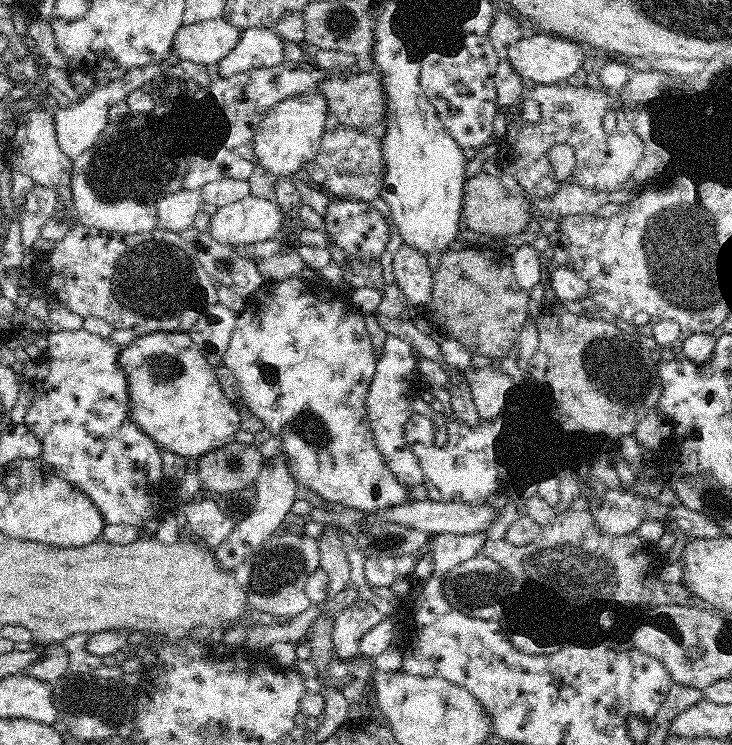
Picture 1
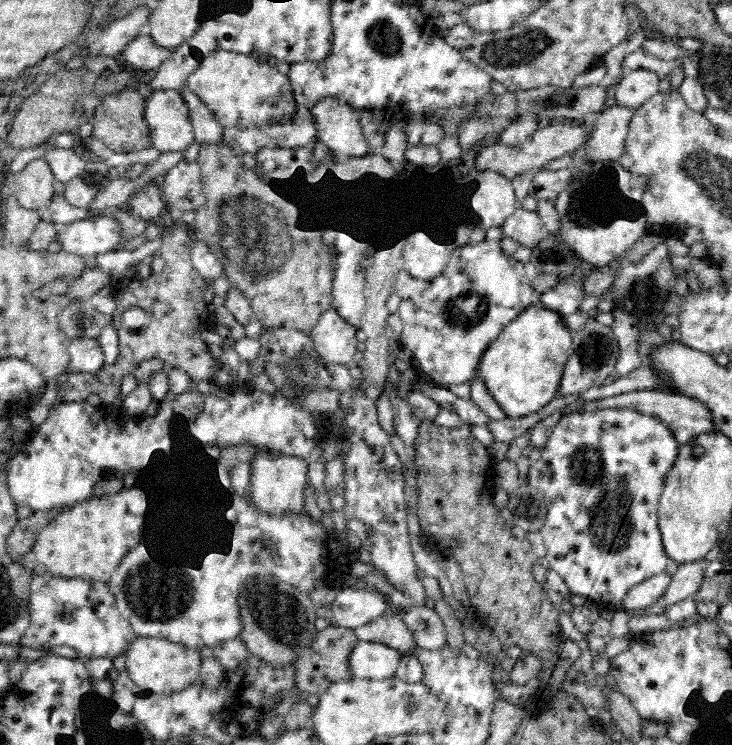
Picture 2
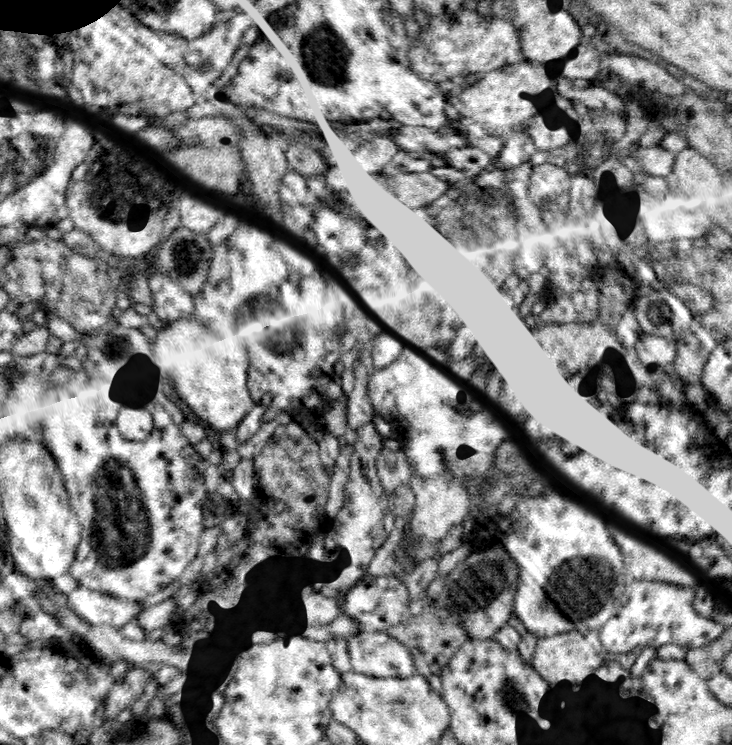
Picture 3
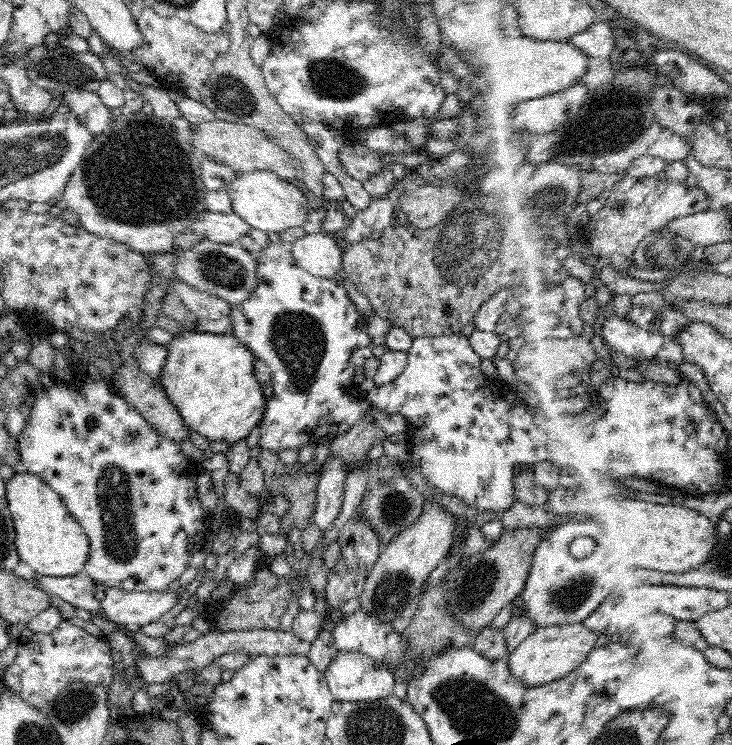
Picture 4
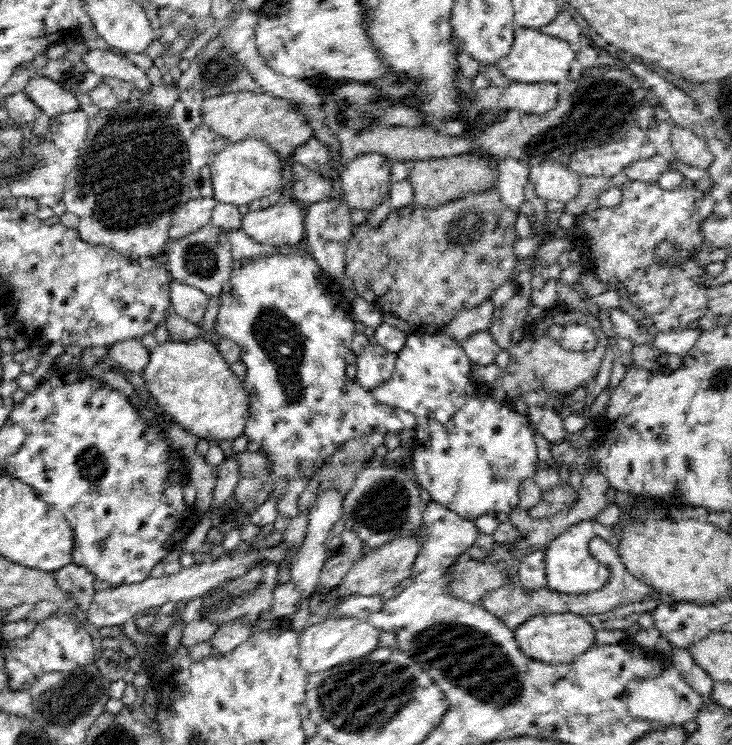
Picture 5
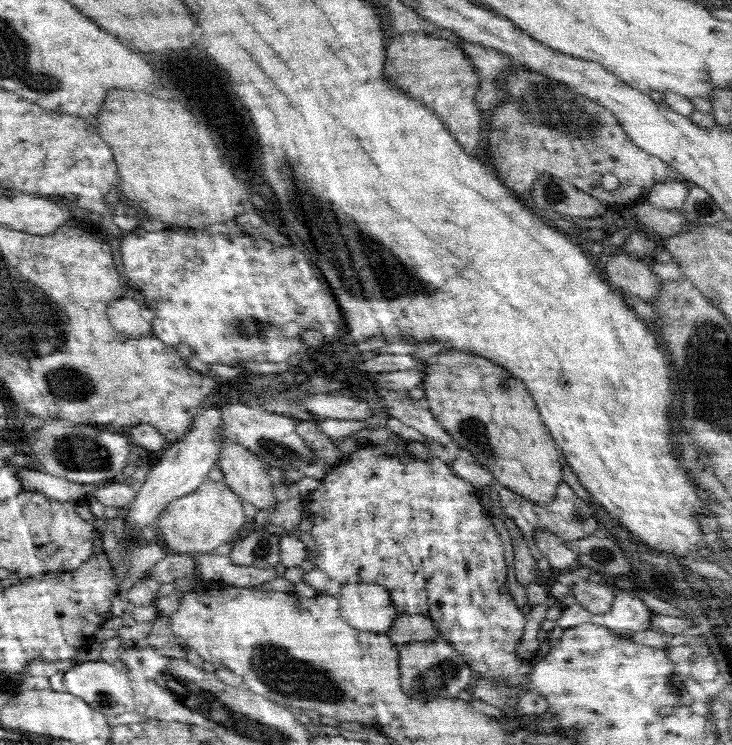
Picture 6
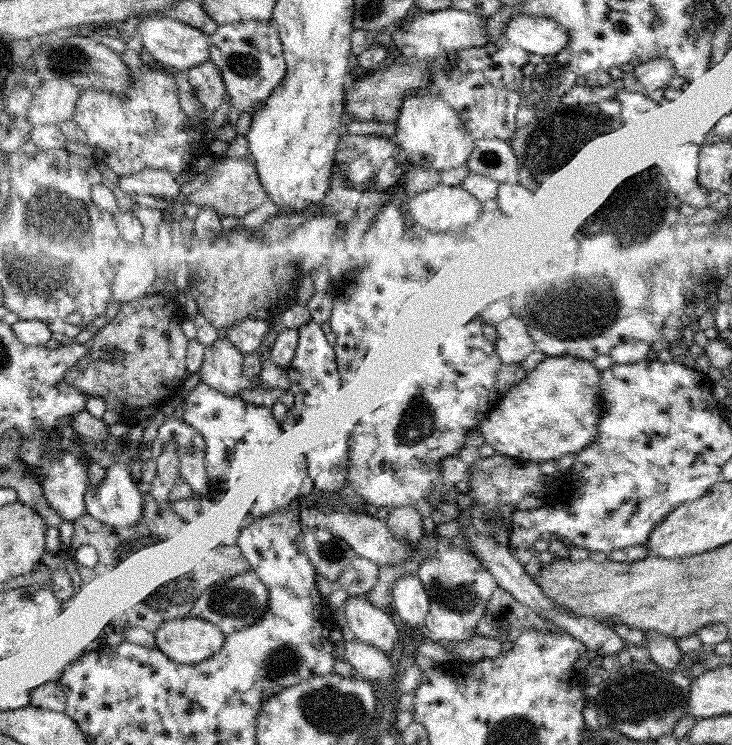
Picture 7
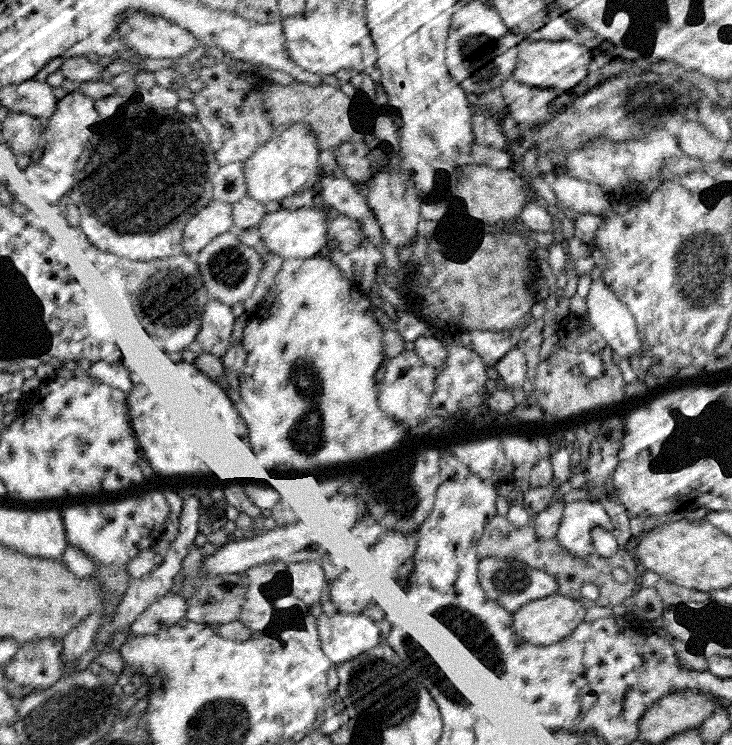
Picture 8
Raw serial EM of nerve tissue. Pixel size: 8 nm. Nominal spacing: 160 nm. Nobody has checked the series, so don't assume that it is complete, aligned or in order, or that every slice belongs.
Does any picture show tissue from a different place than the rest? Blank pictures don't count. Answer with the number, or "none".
6

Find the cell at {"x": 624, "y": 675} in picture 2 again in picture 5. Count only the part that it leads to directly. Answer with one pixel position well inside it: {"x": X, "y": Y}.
{"x": 63, "y": 643}

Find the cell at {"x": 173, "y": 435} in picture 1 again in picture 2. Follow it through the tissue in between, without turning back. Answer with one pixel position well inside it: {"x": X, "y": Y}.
{"x": 522, "y": 368}

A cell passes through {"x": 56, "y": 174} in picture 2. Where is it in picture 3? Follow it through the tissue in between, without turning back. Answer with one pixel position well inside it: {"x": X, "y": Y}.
{"x": 656, "y": 160}

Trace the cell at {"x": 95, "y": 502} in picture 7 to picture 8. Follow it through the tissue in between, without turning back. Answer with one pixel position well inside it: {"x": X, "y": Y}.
{"x": 575, "y": 536}

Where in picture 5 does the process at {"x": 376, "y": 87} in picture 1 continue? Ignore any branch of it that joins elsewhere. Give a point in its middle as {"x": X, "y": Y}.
{"x": 235, "y": 117}

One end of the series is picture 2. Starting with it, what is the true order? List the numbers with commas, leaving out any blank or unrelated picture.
2, 3, 4, 5, 8, 7, 1

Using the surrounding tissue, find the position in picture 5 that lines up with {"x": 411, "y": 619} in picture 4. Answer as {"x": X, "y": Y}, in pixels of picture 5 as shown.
{"x": 411, "y": 589}

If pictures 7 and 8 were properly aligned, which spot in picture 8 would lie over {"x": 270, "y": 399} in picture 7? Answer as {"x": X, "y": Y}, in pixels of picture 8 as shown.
{"x": 467, "y": 420}

